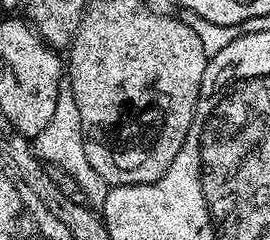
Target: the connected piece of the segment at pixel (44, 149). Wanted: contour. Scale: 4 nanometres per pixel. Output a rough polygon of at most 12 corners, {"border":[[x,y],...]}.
{"border":[[68,77],[38,157],[65,171],[89,207],[104,208],[110,186],[91,169]]}

